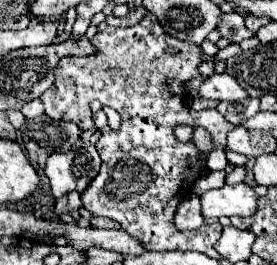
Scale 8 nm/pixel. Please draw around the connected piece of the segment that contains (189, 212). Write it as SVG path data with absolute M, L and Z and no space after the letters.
M189 194L185 200L179 202L177 214L175 214L175 226L179 230L193 230L205 224L205 218L201 216L201 206L199 206L199 196Z

